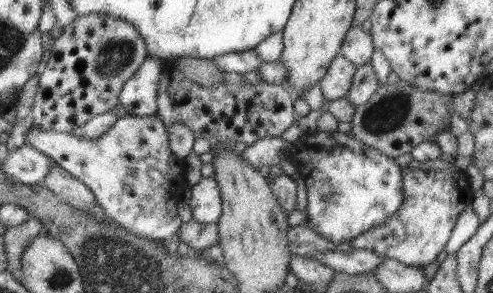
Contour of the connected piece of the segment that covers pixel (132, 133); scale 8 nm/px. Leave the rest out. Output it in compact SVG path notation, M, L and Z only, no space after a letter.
M127 113L125 117L117 118L115 125L103 136L93 140L73 136L71 133L47 131L33 125L26 134L26 144L51 157L60 168L81 180L89 191L93 191L97 205L104 210L109 220L130 233L164 241L166 238L172 238L180 229L183 222L178 206L190 188L186 179L186 162L171 153L169 133L157 114L133 116Z

